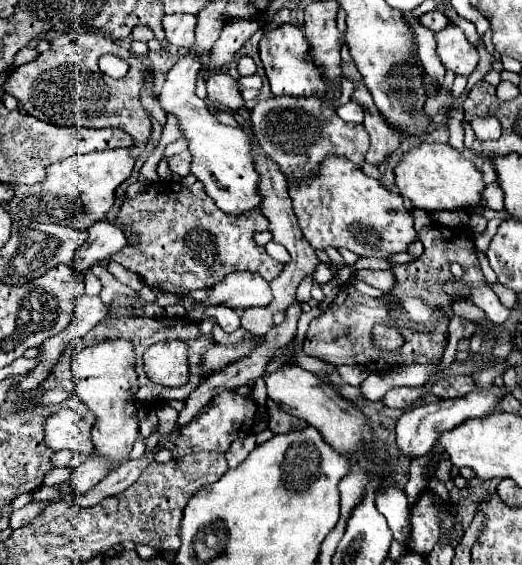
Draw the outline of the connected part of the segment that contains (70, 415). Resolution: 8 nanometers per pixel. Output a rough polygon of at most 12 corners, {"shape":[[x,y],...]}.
{"shape":[[73,410],[45,422],[53,450],[91,454],[91,424]]}

